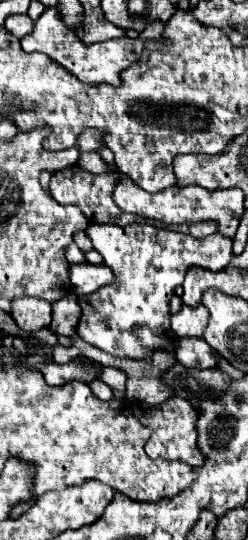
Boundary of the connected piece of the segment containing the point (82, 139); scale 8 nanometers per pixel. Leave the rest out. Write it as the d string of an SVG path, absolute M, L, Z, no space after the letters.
M84 130L80 136L78 136L78 142L76 142L78 150L80 152L96 152L100 148L104 148L104 136L100 130Z

